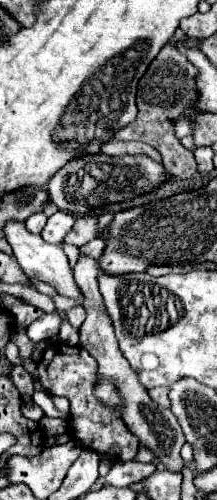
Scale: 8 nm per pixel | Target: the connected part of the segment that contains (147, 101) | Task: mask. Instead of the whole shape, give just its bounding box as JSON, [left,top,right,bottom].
[116,44,197,178]

